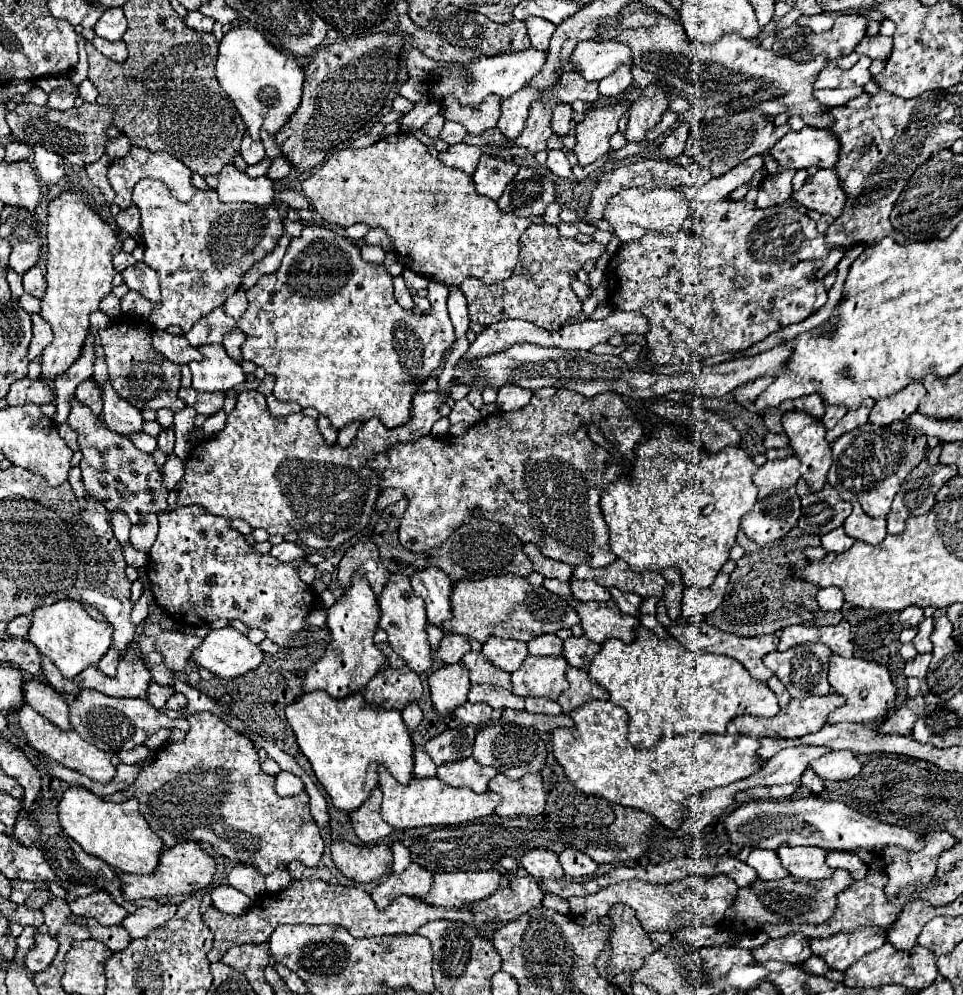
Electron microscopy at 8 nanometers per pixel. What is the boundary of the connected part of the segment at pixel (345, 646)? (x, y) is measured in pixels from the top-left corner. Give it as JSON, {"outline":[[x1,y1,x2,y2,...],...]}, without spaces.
{"outline":[[354,575,352,587,340,597,336,605,328,609,328,629,330,629,330,645,322,659,318,659,312,669,302,679,302,691,326,691,334,699,344,699,356,691,362,691,366,683,382,669,386,663,386,655,374,643,374,631,378,627,380,607,376,597,362,575]]}

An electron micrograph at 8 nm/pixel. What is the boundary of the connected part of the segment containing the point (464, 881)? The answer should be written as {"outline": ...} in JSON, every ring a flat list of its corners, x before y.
{"outline":[[458,871,458,873,438,873,434,875,432,891,426,895,426,903,440,907,462,907,476,903,496,893,500,887,502,873,492,871]]}

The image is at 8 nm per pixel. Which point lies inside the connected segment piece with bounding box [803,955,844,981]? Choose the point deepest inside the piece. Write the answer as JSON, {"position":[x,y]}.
{"position":[815,965]}

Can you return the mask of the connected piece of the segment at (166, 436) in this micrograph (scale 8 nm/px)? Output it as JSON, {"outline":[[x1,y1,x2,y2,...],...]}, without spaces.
{"outline":[[162,429,158,435,158,449,162,449,162,453,168,457,174,453,174,429]]}

